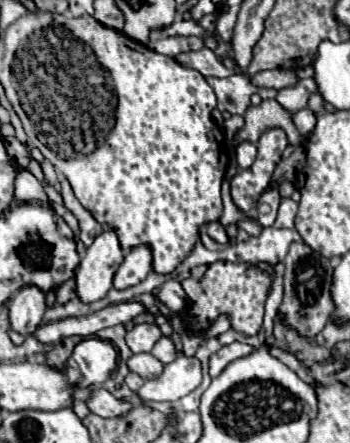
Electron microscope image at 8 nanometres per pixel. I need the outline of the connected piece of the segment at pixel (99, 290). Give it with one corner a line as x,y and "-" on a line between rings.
105,231
93,241
75,275
75,293
85,305
107,295
107,291
113,287
113,275
123,263
123,257
125,253
119,247
113,231

